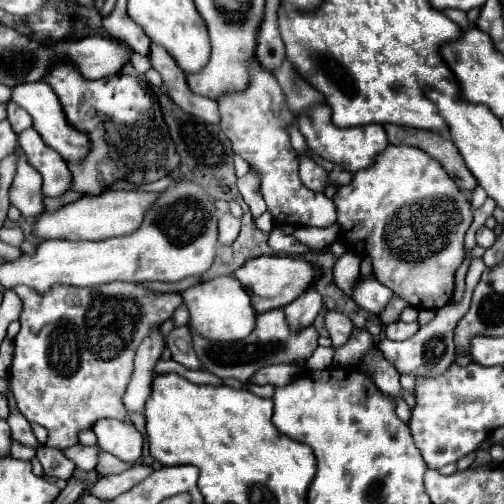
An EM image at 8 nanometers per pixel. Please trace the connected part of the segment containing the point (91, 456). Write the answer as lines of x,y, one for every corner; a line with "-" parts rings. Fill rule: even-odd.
76,444
74,448
64,450
64,454
82,470
94,470
98,464
98,446
84,446
84,444

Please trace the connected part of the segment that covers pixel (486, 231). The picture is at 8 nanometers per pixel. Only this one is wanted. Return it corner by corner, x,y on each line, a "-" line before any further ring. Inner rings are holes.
480,226
480,228
478,228
478,232
476,232
476,242
478,242
478,246
490,248
490,246
494,244
494,240
496,240
496,234
494,234
490,228
486,228
486,226

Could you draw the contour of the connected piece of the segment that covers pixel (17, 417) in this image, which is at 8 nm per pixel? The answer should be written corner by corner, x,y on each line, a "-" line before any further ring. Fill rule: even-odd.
12,408
12,410
10,410
10,416
6,418
6,422
8,422
10,430
12,430
12,438
14,438
14,440
18,440
20,444
38,448
38,440
34,438
28,420
22,416
22,412
20,412
18,408

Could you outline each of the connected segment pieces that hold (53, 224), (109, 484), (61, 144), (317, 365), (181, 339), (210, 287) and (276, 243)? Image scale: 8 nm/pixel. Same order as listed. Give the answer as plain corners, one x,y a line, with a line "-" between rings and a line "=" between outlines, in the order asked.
106,190
100,196
82,196
72,204
64,204
54,212
44,212
34,226
34,236
40,240
104,240
136,232
144,220
144,212
152,206
158,192
142,190
=
136,464
130,470
122,472
122,474
112,474
112,476
102,476
92,488
90,494
96,496
102,502
110,502
116,496
120,496
122,492
130,490
134,484
138,484
140,480
144,480
148,476
148,472
152,472
150,466
142,466
=
38,80
38,82
28,82
28,84
18,84
16,88
12,88
12,96
14,96
12,100
18,106
22,106
24,110
30,112
30,116
34,120
34,130
42,136
42,140
50,148
54,148
64,160
76,162
76,160
82,160
88,154
90,138
84,132
80,132
80,130
76,130
68,124
68,120
64,116
64,110
60,108
60,102
58,102
54,90
46,82
=
318,346
314,350
314,354
308,358
306,370
324,370
324,368
328,368
332,364
332,358
334,358
334,346
330,346
330,348
=
180,326
174,328
168,338
166,338
166,346
172,352
172,360
184,364
190,370
198,370
200,368
200,360
196,358
196,354
192,352
192,336
188,326
=
218,276
208,282
190,286
188,290
182,292
182,298
190,310
192,328
204,338
210,338
216,342
236,342
250,336
252,328
256,326
258,314
252,308
248,292
234,276
=
278,228
270,232
270,238
268,238
268,244
274,252
280,252
280,254
306,254
310,248
300,244
294,236
286,236
282,234

